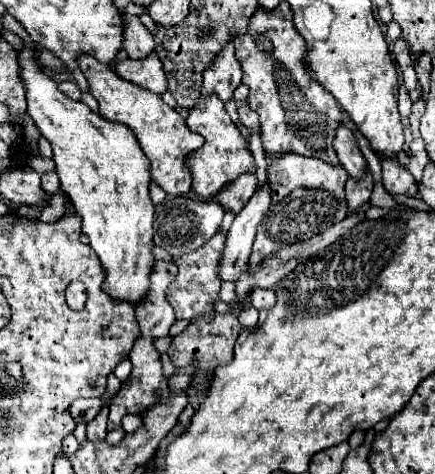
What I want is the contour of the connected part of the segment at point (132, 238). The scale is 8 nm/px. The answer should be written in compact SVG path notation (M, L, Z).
M21 42L23 48L17 54L21 82L25 86L27 96L27 114L33 118L35 126L41 134L51 142L55 172L61 180L61 190L71 198L75 204L77 214L83 220L81 230L89 236L91 248L97 252L106 277L102 284L103 290L114 300L125 300L135 306L143 299L149 290L149 272L153 266L153 216L155 208L149 198L149 160L145 158L143 150L137 146L133 132L119 122L109 122L101 116L95 116L83 102L71 100L67 94L59 90L59 80L55 80L49 70L39 60L37 48Z

